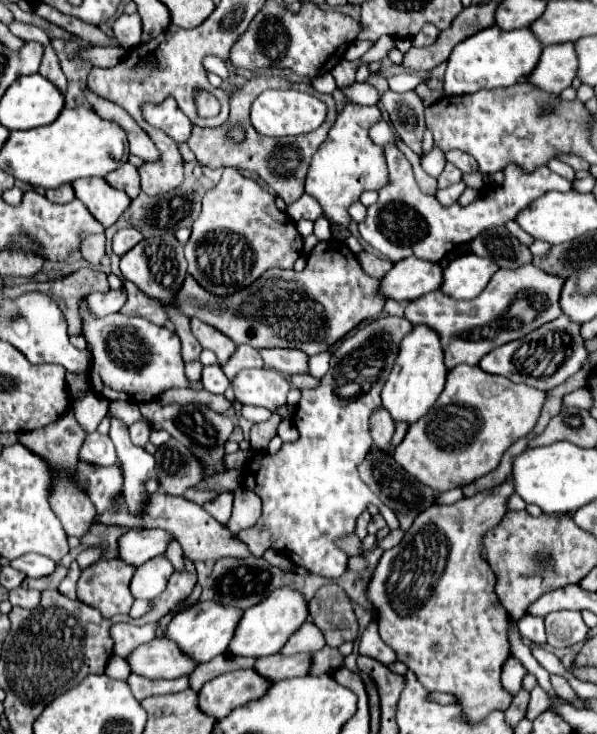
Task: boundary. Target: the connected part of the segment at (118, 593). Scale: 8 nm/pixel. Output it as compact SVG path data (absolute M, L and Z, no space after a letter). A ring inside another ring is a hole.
M102 559L102 561L90 565L82 571L82 575L78 579L78 599L90 607L96 607L104 617L128 613L134 603L134 597L128 589L134 571L136 571L136 567L126 565L118 559Z

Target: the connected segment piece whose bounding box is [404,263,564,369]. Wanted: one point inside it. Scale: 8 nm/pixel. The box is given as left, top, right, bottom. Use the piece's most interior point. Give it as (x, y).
(517, 301)

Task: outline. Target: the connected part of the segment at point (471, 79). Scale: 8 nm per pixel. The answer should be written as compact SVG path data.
M492 25L490 29L482 29L474 37L468 37L466 41L454 47L448 59L444 91L446 95L468 95L480 89L516 85L520 79L526 79L534 71L542 49L542 43L534 37L534 33L528 27L504 31L498 29L498 25Z

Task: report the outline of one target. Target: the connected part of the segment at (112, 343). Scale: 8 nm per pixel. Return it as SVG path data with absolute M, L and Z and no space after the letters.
M80 301L80 315L84 321L84 337L94 351L90 383L94 385L94 391L98 391L104 399L116 401L122 397L130 403L142 403L154 401L158 395L172 387L203 389L201 381L191 383L184 377L180 339L174 331L152 325L142 317L126 317L120 313L96 319L84 309L84 301Z

